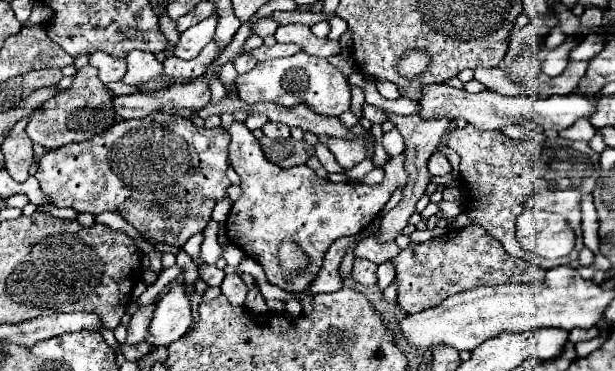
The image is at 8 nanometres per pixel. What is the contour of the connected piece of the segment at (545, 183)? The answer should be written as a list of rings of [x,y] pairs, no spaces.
[[[468,124],[464,128],[451,129],[447,139],[447,147],[454,150],[460,157],[459,173],[465,187],[465,213],[473,217],[491,237],[503,243],[503,249],[544,271],[568,265],[578,259],[579,248],[559,259],[543,259],[531,251],[523,251],[515,239],[515,219],[525,209],[539,207],[553,213],[561,213],[573,229],[581,229],[581,197],[583,191],[571,191],[571,199],[567,197],[567,183],[563,177],[563,161],[569,157],[557,157],[553,153],[541,153],[535,157],[527,151],[525,141],[515,141],[503,135],[501,131],[479,131]]]

